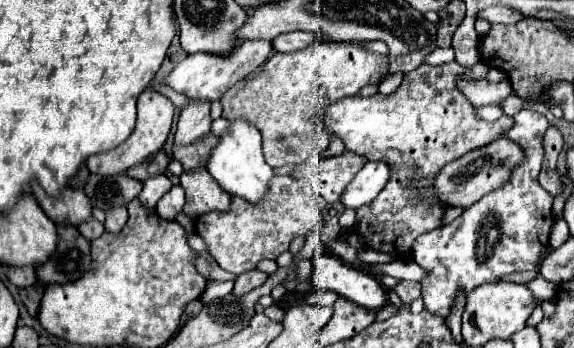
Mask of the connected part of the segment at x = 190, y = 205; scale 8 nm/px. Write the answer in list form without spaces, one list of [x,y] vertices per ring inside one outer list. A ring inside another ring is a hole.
[[[207,169],[183,173],[179,181],[187,197],[187,203],[183,207],[183,213],[187,217],[197,219],[211,211],[219,211],[219,213],[229,211],[231,197],[215,183],[215,179],[209,175]]]

